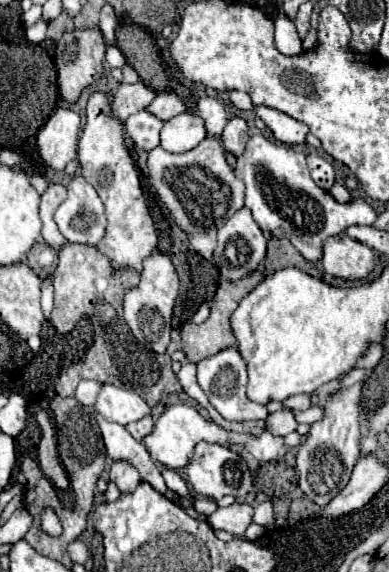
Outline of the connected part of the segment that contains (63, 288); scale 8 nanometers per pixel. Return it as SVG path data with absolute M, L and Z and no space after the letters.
M66 243L58 251L58 267L54 275L54 311L52 325L60 335L68 335L76 329L78 321L86 315L92 321L92 343L88 345L84 359L64 365L60 379L56 381L56 393L70 397L82 379L94 379L98 383L112 383L116 387L138 393L150 407L170 393L180 393L182 387L170 367L170 353L158 355L150 349L140 349L122 317L122 299L130 287L136 287L140 277L132 269L114 271L106 257L96 253L96 247Z

